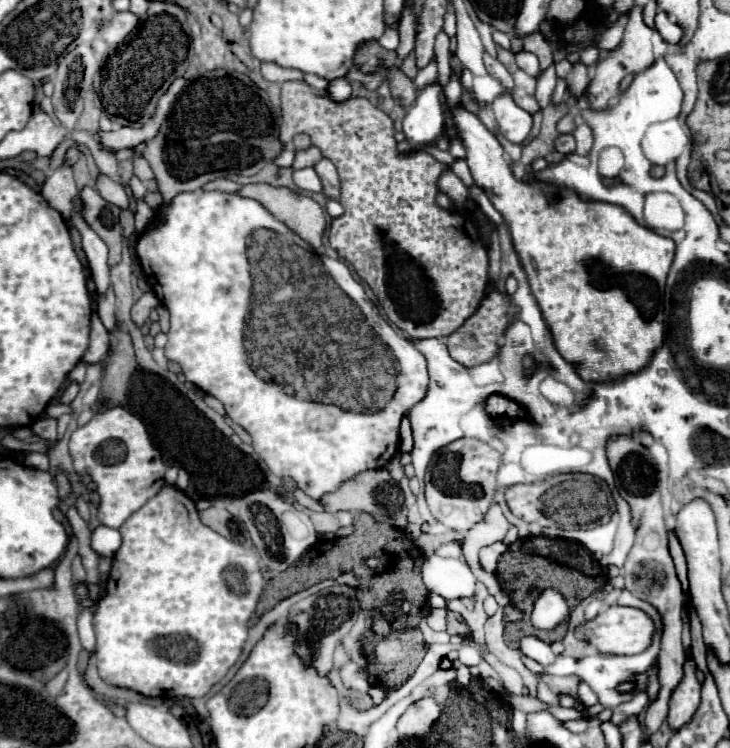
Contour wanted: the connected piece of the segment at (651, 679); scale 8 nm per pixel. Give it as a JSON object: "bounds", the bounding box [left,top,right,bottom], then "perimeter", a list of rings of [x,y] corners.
{"bounds":[648,664,660,700],"perimeter":[[[654,664],[654,666],[648,668],[648,696],[650,696],[650,700],[656,700],[658,688],[660,688],[660,682],[658,682],[658,666]]]}

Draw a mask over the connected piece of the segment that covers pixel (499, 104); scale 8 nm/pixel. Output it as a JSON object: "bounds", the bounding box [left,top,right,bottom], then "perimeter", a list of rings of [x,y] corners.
{"bounds":[492,94,532,144],"perimeter":[[[510,94],[498,96],[492,102],[492,112],[496,118],[498,130],[506,140],[514,144],[522,144],[528,138],[530,128],[532,128],[532,116],[520,106],[516,106]]]}

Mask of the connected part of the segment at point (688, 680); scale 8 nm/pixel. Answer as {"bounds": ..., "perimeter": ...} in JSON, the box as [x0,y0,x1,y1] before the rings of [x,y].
{"bounds":[668,658,700,730],"perimeter":[[[686,658],[684,678],[672,690],[672,696],[668,700],[668,706],[670,706],[668,724],[674,730],[688,724],[690,718],[694,716],[698,704],[700,704],[700,682],[696,680],[696,662],[692,658]]]}

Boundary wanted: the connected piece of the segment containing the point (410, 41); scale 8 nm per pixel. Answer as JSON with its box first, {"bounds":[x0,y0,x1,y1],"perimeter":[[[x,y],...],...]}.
{"bounds":[396,6,414,62],"perimeter":[[[406,6],[400,24],[400,46],[396,48],[398,62],[406,60],[412,50],[414,50],[414,12],[410,12],[410,6]]]}

